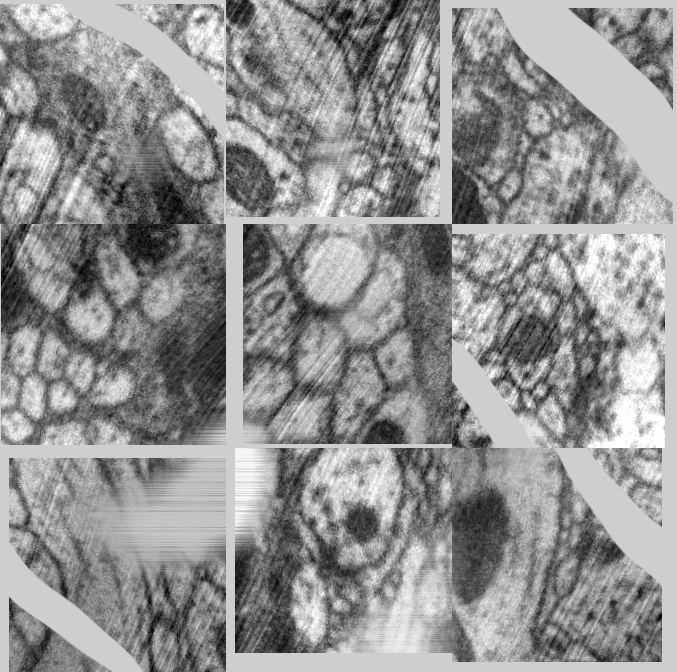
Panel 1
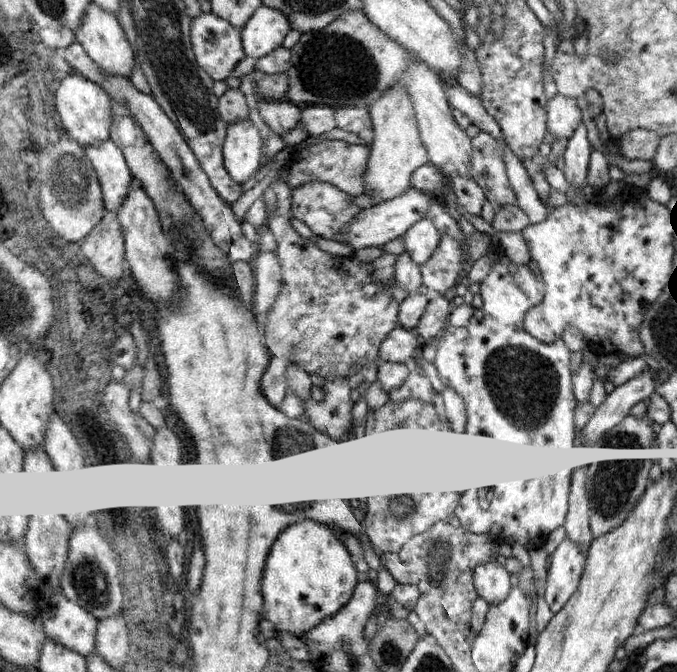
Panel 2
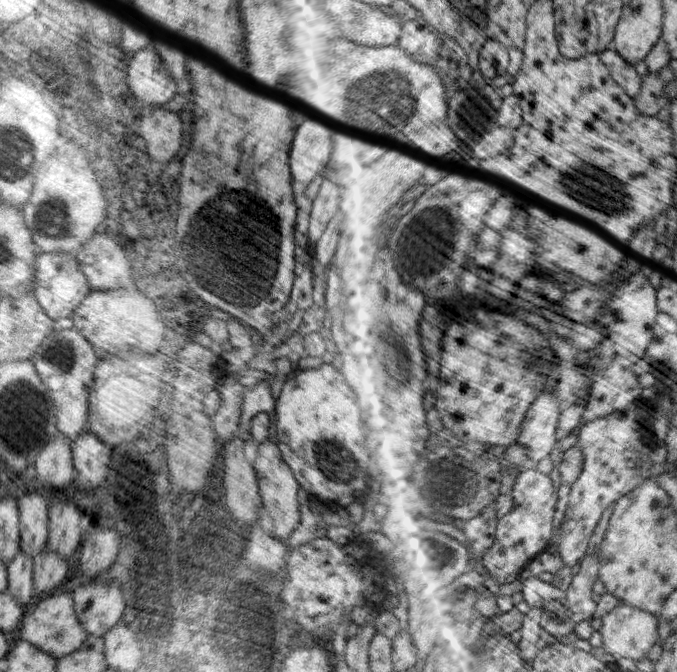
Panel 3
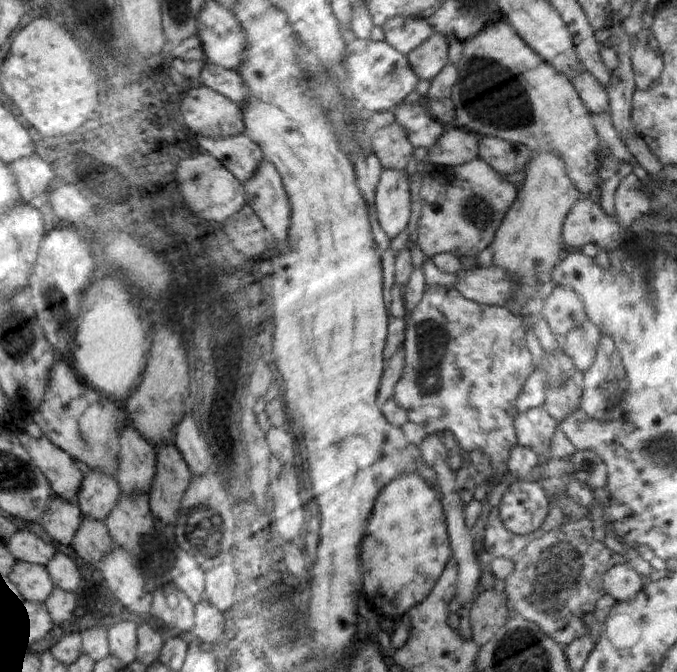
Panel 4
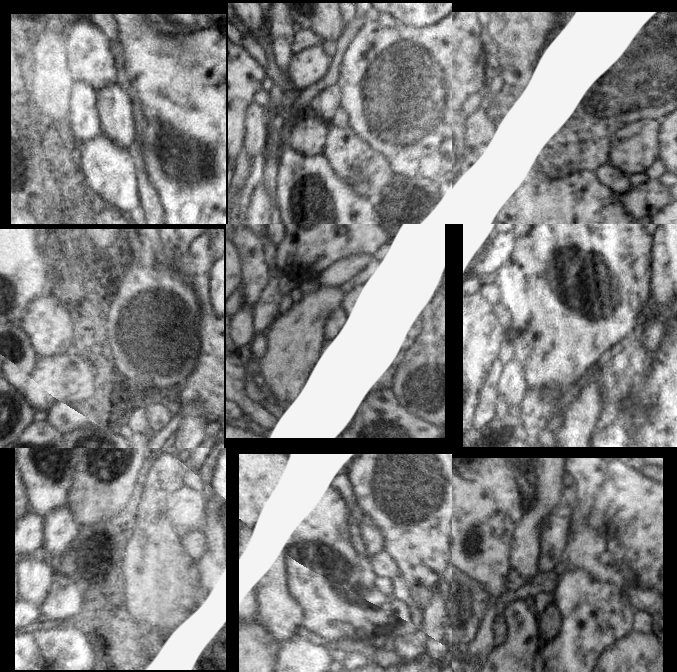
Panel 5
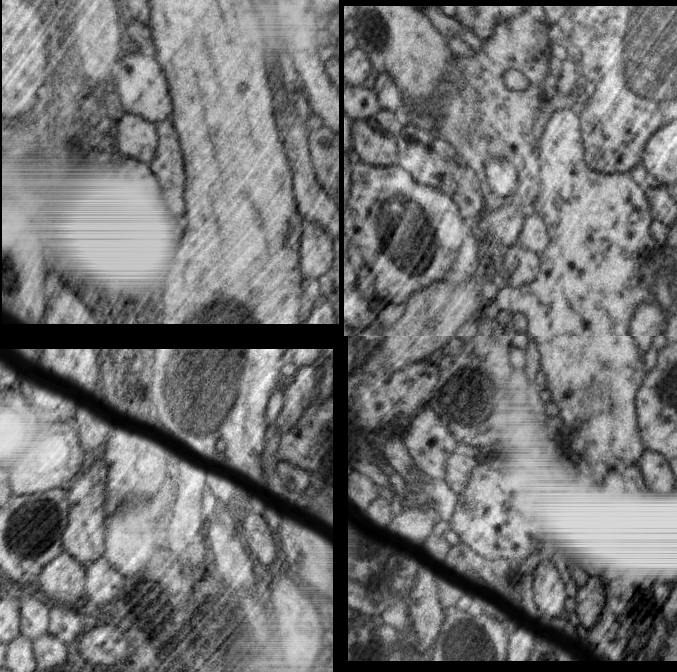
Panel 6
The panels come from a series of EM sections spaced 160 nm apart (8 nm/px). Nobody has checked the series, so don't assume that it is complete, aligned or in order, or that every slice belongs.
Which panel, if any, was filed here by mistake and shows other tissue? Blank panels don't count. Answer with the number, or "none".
none

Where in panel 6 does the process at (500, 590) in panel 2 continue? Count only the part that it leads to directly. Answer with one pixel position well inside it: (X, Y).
(548, 593)

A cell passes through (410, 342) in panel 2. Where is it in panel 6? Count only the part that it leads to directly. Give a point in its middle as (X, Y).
(460, 468)

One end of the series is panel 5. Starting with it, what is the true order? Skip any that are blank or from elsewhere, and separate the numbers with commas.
5, 3, 6, 1, 4, 2

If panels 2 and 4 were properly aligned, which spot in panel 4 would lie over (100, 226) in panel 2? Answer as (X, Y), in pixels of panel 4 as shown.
(237, 214)

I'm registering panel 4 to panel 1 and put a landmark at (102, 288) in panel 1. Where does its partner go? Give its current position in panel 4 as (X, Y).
(173, 573)

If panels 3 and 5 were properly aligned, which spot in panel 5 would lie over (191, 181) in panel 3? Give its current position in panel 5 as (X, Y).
(117, 271)

